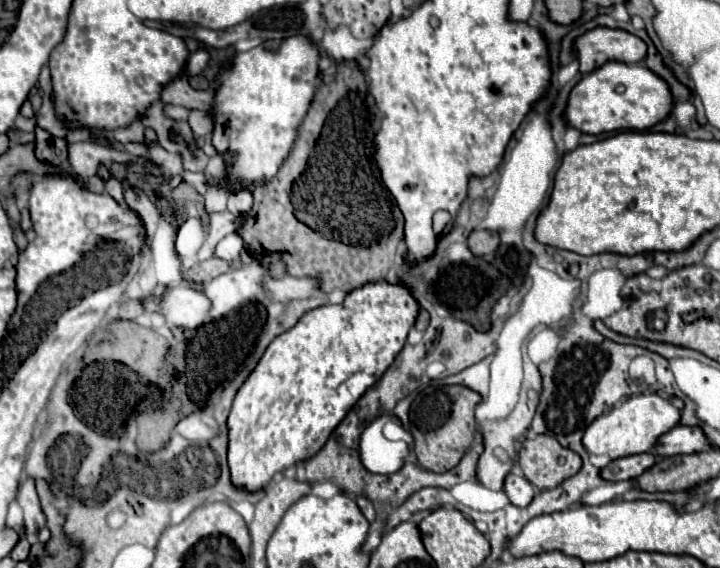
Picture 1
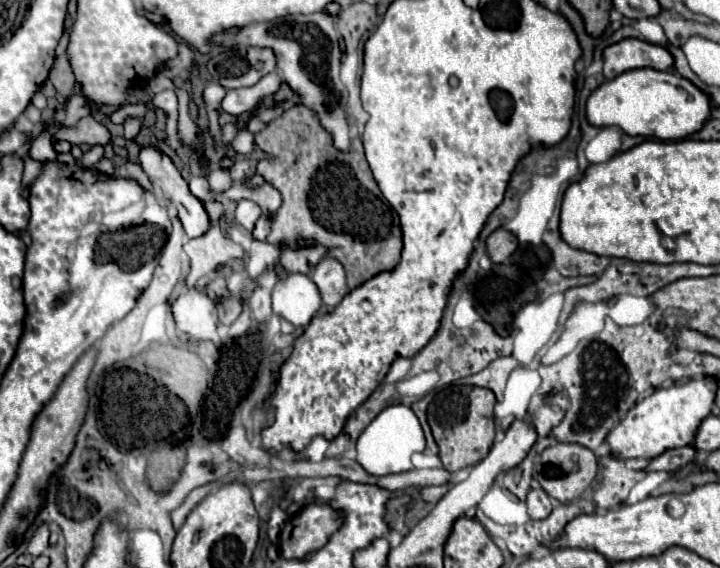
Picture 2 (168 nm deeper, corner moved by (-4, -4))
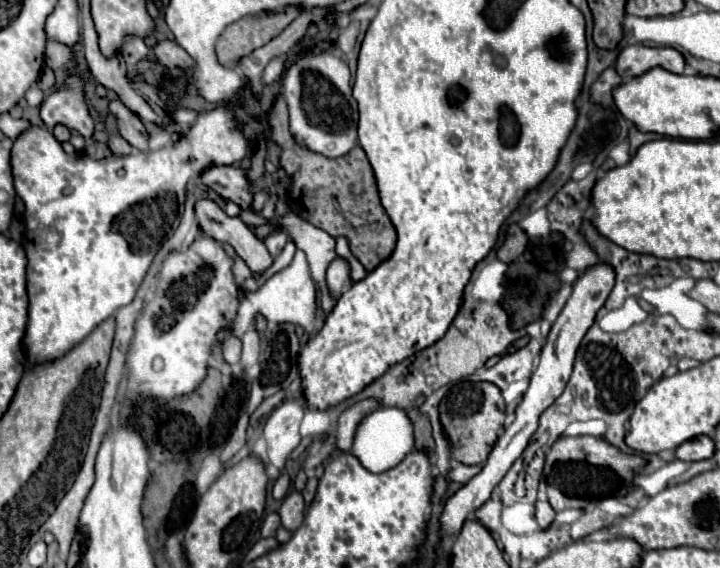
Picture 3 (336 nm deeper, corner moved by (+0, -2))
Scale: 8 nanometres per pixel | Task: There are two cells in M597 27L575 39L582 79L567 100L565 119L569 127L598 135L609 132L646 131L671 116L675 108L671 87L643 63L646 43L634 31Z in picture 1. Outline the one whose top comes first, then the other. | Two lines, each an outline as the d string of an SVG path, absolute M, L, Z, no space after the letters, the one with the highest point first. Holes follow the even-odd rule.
M597 27L575 39L574 47L579 58L579 68L583 76L610 61L640 63L647 56L646 43L634 31L618 28Z
M610 61L582 76L567 100L565 119L569 127L598 135L609 132L646 131L671 116L675 108L671 87L643 62Z

